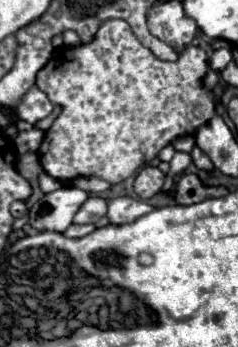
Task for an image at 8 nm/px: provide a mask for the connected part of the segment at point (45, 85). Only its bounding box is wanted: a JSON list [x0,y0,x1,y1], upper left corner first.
[37,20,215,184]

